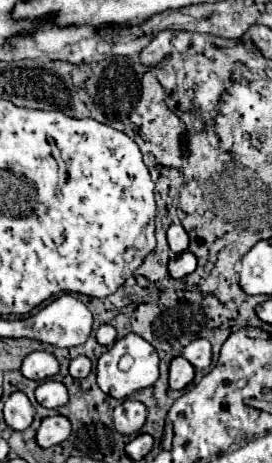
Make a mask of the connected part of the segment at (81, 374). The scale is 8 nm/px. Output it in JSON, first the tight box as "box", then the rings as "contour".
{"box":[69,356,91,380],"contour":[[[77,356],[75,360],[71,360],[69,372],[71,372],[73,378],[81,378],[83,380],[91,372],[91,360],[87,356]]]}

